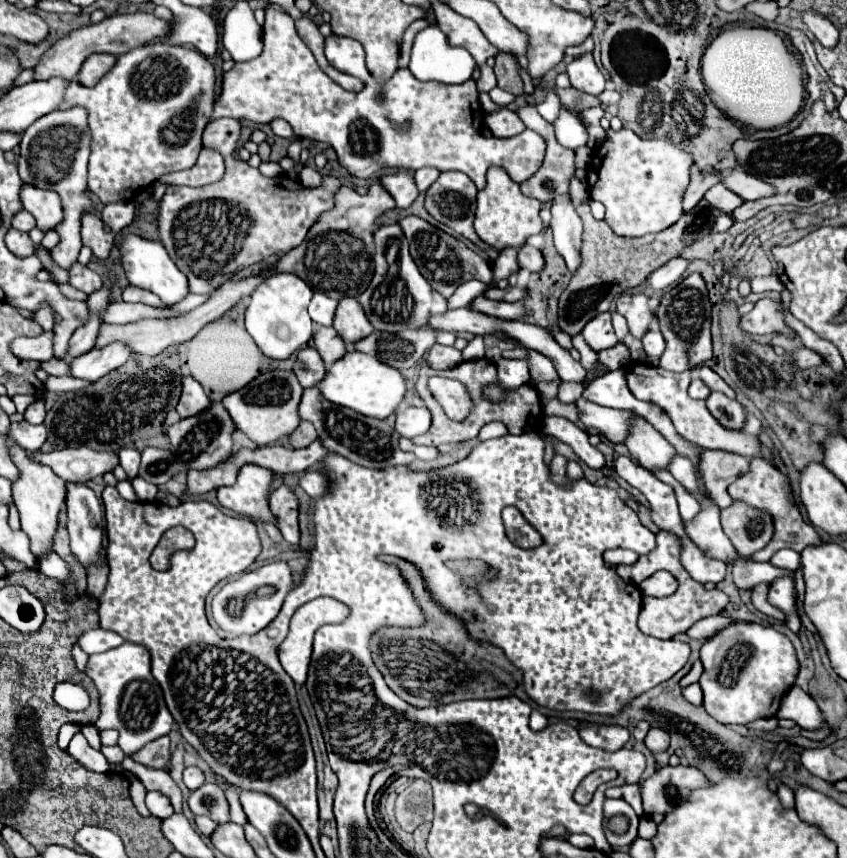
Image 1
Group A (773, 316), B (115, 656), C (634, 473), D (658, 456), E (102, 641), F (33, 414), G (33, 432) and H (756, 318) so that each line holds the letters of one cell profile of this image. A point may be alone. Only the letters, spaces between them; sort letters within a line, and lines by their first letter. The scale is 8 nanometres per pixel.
A H
B
C
D
E
F
G

